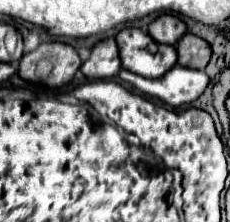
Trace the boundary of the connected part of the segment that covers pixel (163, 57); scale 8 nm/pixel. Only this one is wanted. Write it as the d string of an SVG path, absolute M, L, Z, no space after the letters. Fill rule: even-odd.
M124 28L116 36L122 68L144 76L144 78L160 78L170 68L176 66L176 48L166 44L154 44L154 40L138 30L138 28Z

